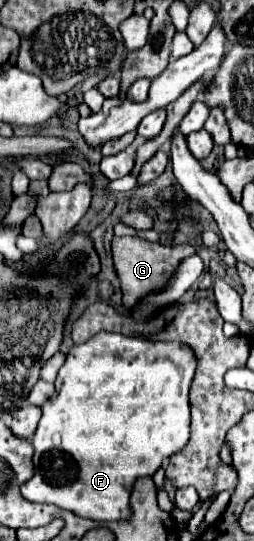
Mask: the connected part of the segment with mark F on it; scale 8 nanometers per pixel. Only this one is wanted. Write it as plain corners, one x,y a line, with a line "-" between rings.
101,332
87,340
85,344
77,344
69,350
65,364
61,366
55,386
61,386
59,392
49,398
49,402
43,404
43,416
39,420
39,428
33,438
35,454
33,454
33,464
35,464
35,474
31,480
27,480
21,486
21,494
39,504
53,504
63,510
71,510
79,518
89,518
89,520
103,520
103,522
117,522
117,520
127,520
131,516
131,490
133,482
141,476
153,476
165,460
169,460
173,454
179,454
189,438
191,438
191,412
189,412
189,388
193,382
193,374
197,368
197,358
193,358
193,350
181,342
151,341
141,340
141,338
131,338
115,332

